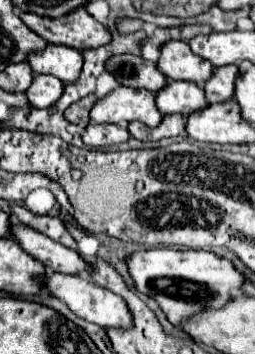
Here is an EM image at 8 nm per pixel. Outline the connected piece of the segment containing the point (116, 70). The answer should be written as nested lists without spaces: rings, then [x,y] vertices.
[[[116,55],[110,57],[106,67],[124,87],[148,89],[152,93],[166,87],[166,77],[158,71],[154,61],[146,61],[136,55]]]

